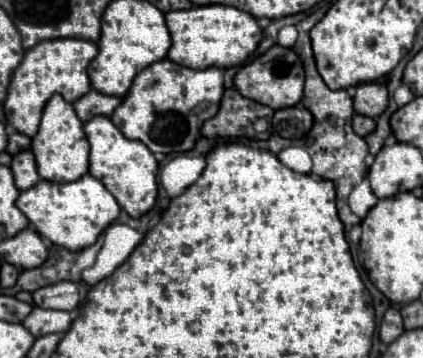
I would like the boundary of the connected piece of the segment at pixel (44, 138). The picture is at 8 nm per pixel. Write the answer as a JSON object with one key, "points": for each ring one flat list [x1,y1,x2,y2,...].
{"points":[[54,95,46,103,40,129,38,129,36,137,32,139,32,153,36,157,40,177,46,181,66,183,66,181,76,181,88,173,90,143,84,135,82,121,76,117,72,103,66,103,60,95]]}

